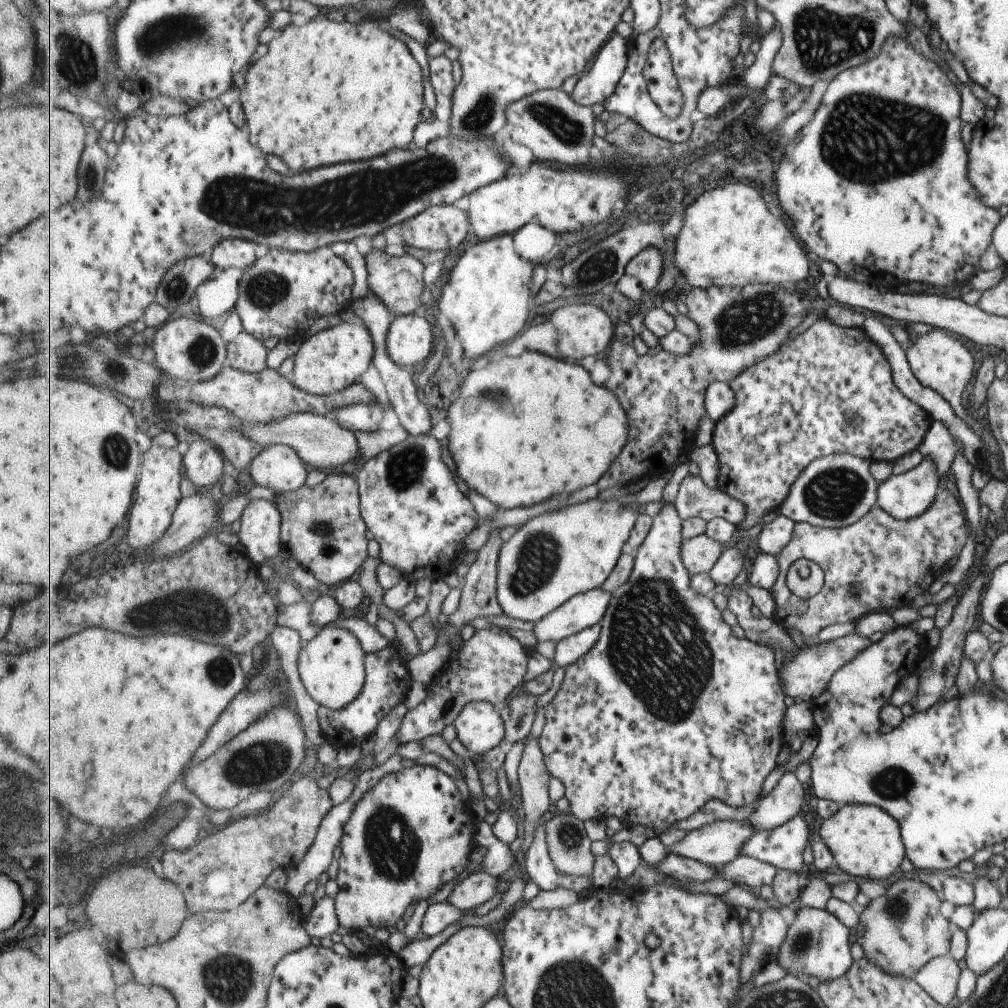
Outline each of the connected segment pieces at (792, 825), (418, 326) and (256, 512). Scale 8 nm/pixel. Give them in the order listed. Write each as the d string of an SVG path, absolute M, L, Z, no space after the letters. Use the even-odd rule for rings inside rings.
M797 815L777 828L759 831L748 841L741 855L751 855L800 874L805 870L803 852L809 844L807 836L807 822L802 815Z
M415 313L399 315L390 326L387 344L391 358L402 367L408 368L427 360L427 358L431 357L435 344L430 317L420 317Z
M255 499L242 511L238 540L247 555L261 565L285 550L282 541L282 513L272 501Z

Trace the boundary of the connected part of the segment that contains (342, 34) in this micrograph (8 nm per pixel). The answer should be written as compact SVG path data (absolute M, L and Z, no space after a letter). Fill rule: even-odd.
M319 14L302 27L287 26L257 58L261 60L249 68L239 97L246 112L250 141L266 156L277 154L283 158L291 170L305 172L341 162L369 160L395 148L409 148L413 132L423 120L423 70L407 44L379 28L373 18L350 24L331 22L327 15Z

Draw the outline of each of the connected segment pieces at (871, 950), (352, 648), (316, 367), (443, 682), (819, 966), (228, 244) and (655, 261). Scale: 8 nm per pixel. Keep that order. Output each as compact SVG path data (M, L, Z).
M911 878L897 880L883 895L859 909L855 931L856 943L864 950L864 958L884 973L911 979L933 957L949 954L948 919L939 913L941 897L927 885Z
M327 625L301 649L298 671L312 700L333 710L345 708L362 694L366 684L366 656L361 642L349 629Z
M343 320L301 341L301 348L294 358L292 383L311 395L335 395L355 386L361 374L374 362L371 335L362 321Z
M500 627L476 629L468 641L460 643L451 650L443 670L427 686L427 698L417 708L407 711L401 723L401 728L399 728L399 732L396 734L396 737L401 740L400 746L411 741L421 741L423 738L433 736L433 734L440 735L447 726L455 725L458 716L469 703L487 701L501 707L502 703L505 702L505 698L515 688L522 688L526 682L529 655L527 648L509 630Z
M798 907L794 923L788 928L776 961L789 974L799 978L815 976L821 982L838 979L846 974L851 964L849 930L825 909Z
M225 239L214 248L210 261L223 270L237 268L244 272L257 260L256 245L256 243L243 239Z
M659 247L644 248L627 265L626 274L636 276L641 281L644 290L653 290L663 274L664 254Z

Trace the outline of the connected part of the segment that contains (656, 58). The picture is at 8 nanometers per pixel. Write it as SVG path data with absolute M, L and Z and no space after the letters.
M655 39L644 68L650 96L659 106L664 121L681 120L685 97L674 71L672 52L663 39Z

